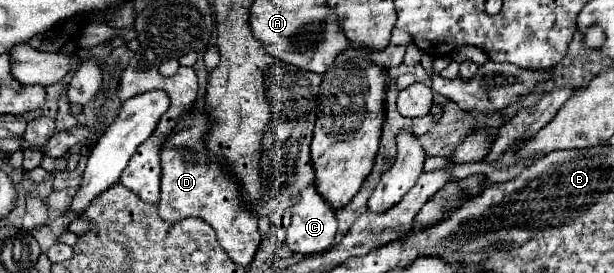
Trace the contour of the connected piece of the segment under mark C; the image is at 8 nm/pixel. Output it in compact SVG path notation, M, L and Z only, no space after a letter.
M311 185L291 207L291 225L287 229L285 245L297 255L323 253L333 245L337 233L335 211Z

